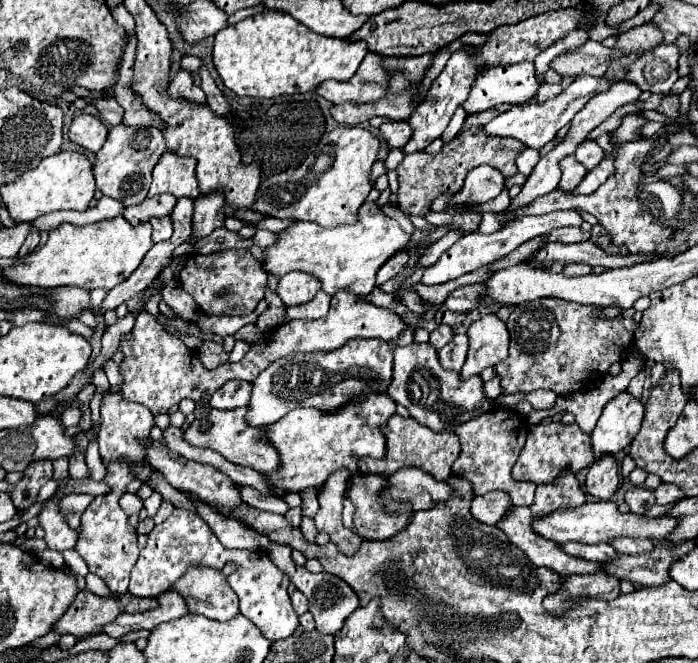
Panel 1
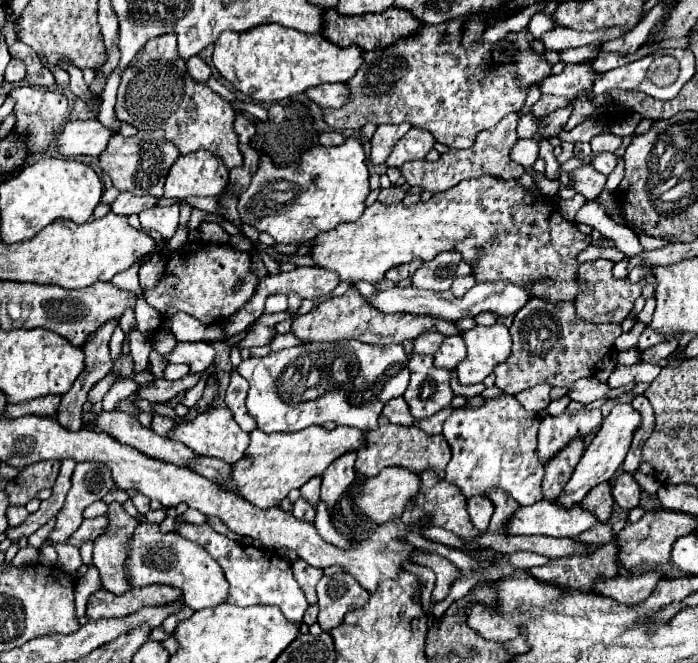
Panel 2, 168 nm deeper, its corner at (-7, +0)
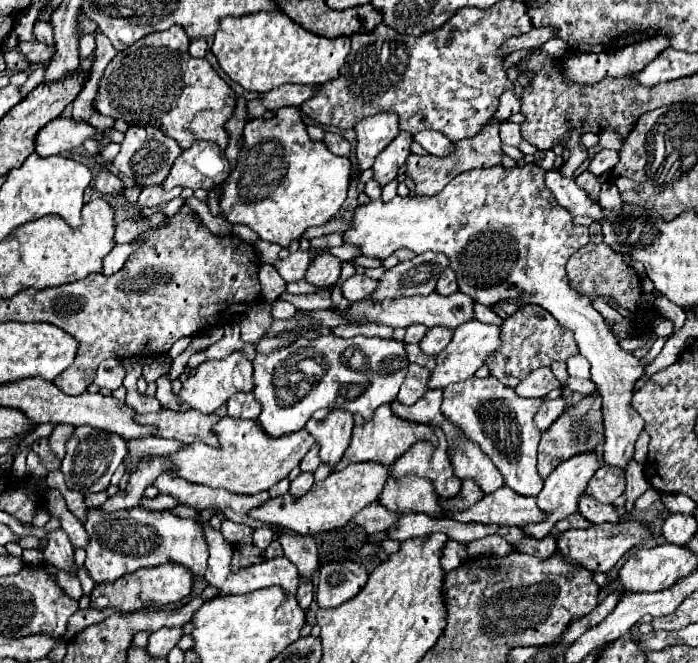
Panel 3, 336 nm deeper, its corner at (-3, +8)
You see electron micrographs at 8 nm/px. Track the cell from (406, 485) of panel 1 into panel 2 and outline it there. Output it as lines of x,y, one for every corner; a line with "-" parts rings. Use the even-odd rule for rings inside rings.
392,466
392,468
384,468
384,472
372,476
372,478
362,478
362,480
358,480
358,488
350,488
348,492
354,492
352,502
354,502
354,510
356,510
358,514
368,516
368,518
372,518
374,522
382,524
382,522
386,522
386,520
390,520
390,518
400,516
400,512
404,512
406,504
416,496
416,492
418,492
418,488
420,488
418,484
420,484
418,474
412,474
412,472
408,472
406,468
396,468
396,466

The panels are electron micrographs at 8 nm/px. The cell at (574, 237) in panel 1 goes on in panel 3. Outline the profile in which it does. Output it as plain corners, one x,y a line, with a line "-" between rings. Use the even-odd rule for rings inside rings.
536,164
504,168
494,166
488,170
472,170
456,176
444,190
436,196
396,196
390,202
382,198
370,200
354,210
352,226
344,232
344,242
352,244
360,250
362,256
386,260
392,252
400,248
408,248
416,254
426,250
442,252
450,258
450,268
454,268
458,276
460,292
468,294
474,302
492,306
500,300
520,300
522,304
538,304
548,310
564,328
572,330
576,336
576,344
580,354
592,364
592,382
598,386
602,396
602,412
604,412
604,462
612,466
626,468
628,460
634,456
634,442
638,434
644,430
644,420
632,408
632,388
638,378
644,374
644,366
638,358
624,352
618,346
616,336
612,334
608,322
594,310
592,302
574,292
568,286
566,262
578,252
584,244
588,244
588,228
576,226
566,208
562,208
554,194
544,184
544,168

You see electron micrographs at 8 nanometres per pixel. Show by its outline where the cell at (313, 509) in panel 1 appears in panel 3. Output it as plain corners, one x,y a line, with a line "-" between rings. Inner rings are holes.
314,448
314,450
310,450
310,452
304,456
304,460
300,462
300,470
302,470
302,472
314,472
318,466
320,466
318,448

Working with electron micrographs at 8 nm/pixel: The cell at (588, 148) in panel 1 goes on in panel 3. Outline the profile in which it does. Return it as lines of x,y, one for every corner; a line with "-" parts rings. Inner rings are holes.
600,150
600,152
592,158
588,170
590,170
592,174
600,176
602,172
612,170
616,164
618,164
618,152
614,152
614,150

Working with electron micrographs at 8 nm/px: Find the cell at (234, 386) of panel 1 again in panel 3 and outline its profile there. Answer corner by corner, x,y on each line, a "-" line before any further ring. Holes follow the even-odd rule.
238,392
228,398
228,416
242,420
256,420
260,414
260,404
256,402
253,392

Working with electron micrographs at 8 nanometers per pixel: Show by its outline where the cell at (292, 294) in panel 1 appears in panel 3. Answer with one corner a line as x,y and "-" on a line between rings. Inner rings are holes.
322,254
312,260
312,264
306,270
304,280
308,280
310,284
316,284
320,288
334,286
340,276
340,268
342,268
342,262
336,256

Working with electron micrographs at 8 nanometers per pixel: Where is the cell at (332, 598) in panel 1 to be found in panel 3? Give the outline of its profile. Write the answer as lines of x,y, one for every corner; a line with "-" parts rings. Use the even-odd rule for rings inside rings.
328,562
320,568
316,600
320,608
336,608
354,598
366,584
368,572
358,562

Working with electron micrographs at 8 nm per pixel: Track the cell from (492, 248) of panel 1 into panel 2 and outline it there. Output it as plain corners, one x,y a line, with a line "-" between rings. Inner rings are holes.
442,252
434,260
424,262
414,274
412,274
412,286
422,290
434,290
444,292
450,288
452,280
458,276
470,274
472,268
462,260
458,252

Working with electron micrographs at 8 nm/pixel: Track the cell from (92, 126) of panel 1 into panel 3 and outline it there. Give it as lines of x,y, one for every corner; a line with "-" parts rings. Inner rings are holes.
58,116
38,132
36,152
44,158
54,154
64,154
82,146
90,138
92,138
92,128
88,128
88,124
84,124
82,120

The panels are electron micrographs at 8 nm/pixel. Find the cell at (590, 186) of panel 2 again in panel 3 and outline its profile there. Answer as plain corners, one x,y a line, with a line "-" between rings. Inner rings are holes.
584,170
584,172
576,178
576,184
578,184
582,190
586,190
592,198
598,198
598,192
600,192
600,182
598,182
598,178
596,178
592,172

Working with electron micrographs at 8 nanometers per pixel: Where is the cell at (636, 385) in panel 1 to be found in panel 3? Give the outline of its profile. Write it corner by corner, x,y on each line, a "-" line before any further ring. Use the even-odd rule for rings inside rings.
630,460
628,462
628,468
626,468
626,510
630,512
634,508
634,500
646,492
650,488
646,476
644,476
644,468
642,464
638,464
636,460

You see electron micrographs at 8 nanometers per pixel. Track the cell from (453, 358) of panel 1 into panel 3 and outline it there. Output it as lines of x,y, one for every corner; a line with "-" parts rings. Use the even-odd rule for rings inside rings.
444,326
430,328
430,330
426,332
426,336
422,338
422,342
420,342
422,352
428,354
428,356
438,356
438,354
450,344
450,340
452,340
452,332
454,332
454,330
444,328

